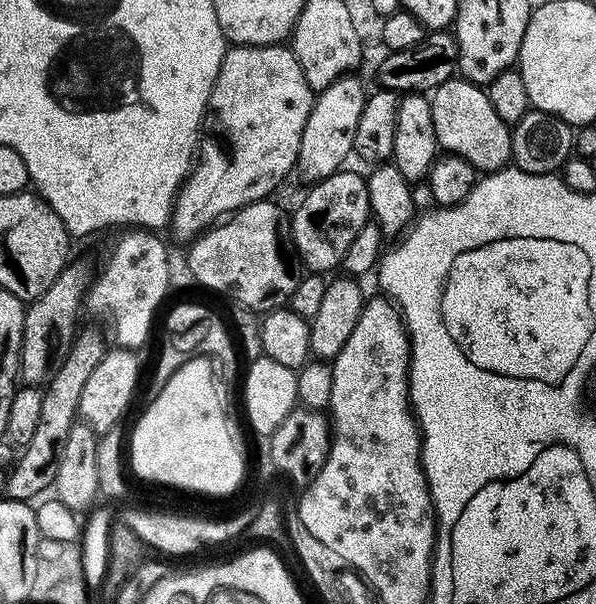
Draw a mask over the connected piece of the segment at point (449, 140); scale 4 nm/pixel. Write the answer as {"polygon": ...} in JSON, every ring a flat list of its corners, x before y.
{"polygon":[[460,78,449,79,431,92,429,105,431,106,431,118,435,121,435,138,438,145,448,155,458,156,471,162,471,166,481,174,497,172,510,163,513,154,511,150,513,134,510,125,505,124,496,114,489,93,482,85,473,84,469,80]]}

